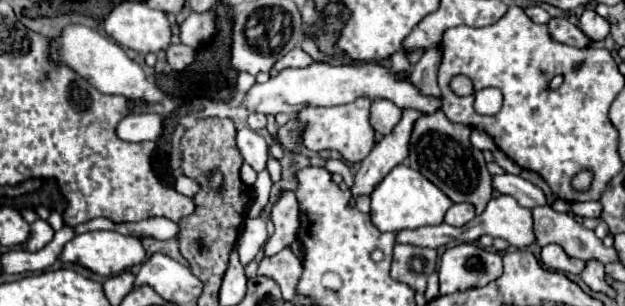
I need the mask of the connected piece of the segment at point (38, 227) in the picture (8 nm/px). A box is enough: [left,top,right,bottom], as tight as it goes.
[26,220,54,252]

